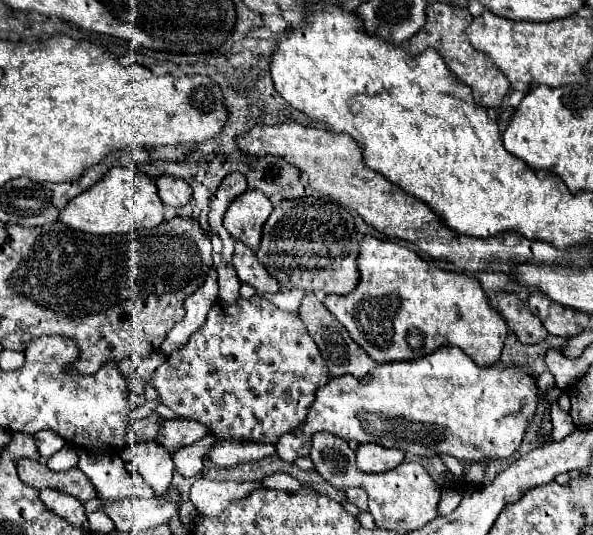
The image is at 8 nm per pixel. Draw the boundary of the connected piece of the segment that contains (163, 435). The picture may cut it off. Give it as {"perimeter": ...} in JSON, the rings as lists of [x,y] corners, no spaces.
{"perimeter":[[[163,420],[159,424],[157,432],[157,442],[165,446],[169,452],[175,452],[183,446],[189,446],[197,440],[201,440],[207,434],[207,428],[199,422],[189,422],[189,420]]]}

